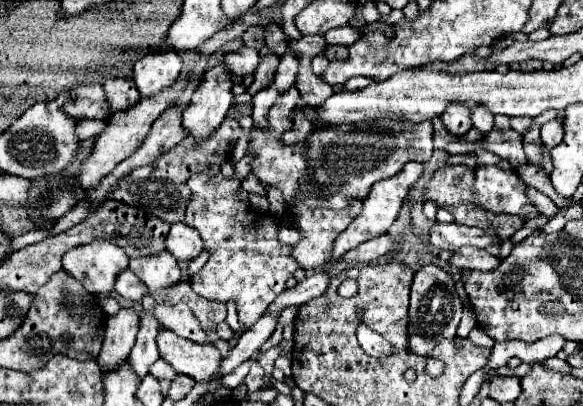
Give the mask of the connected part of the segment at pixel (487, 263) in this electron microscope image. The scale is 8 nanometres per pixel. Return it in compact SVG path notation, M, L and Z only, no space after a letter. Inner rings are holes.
M462 246L454 252L452 256L452 266L460 268L460 270L492 270L500 264L500 258L488 254L486 250L480 248L472 248L472 246Z

